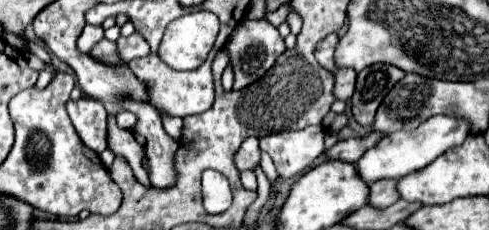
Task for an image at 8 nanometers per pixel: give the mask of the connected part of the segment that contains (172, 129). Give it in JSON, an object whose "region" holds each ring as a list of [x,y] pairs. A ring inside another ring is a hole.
{"region":[[[161,114],[161,120],[163,120],[165,132],[167,132],[171,138],[179,140],[179,138],[181,138],[181,126],[183,126],[183,120],[181,120],[181,118],[173,118],[173,116],[169,116],[169,114]]]}

